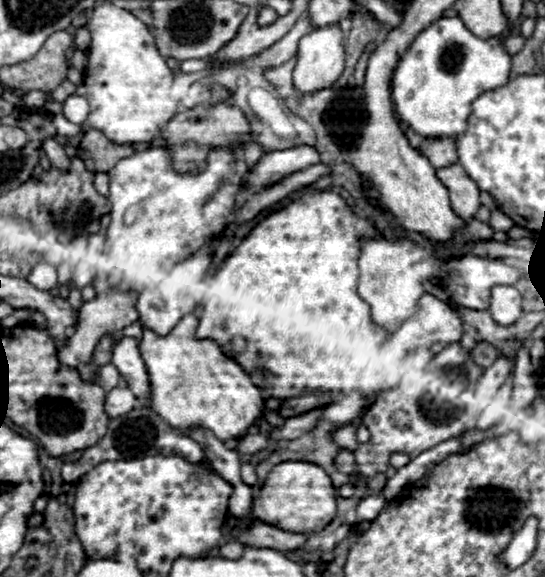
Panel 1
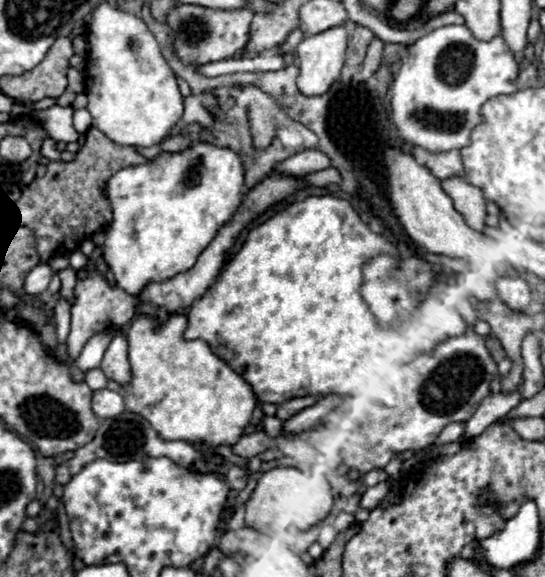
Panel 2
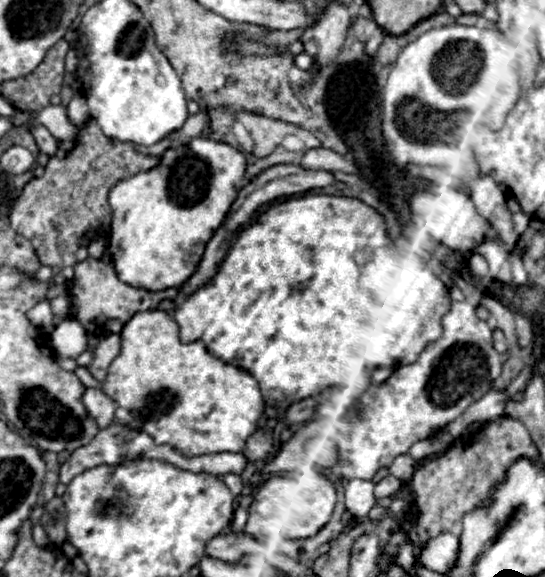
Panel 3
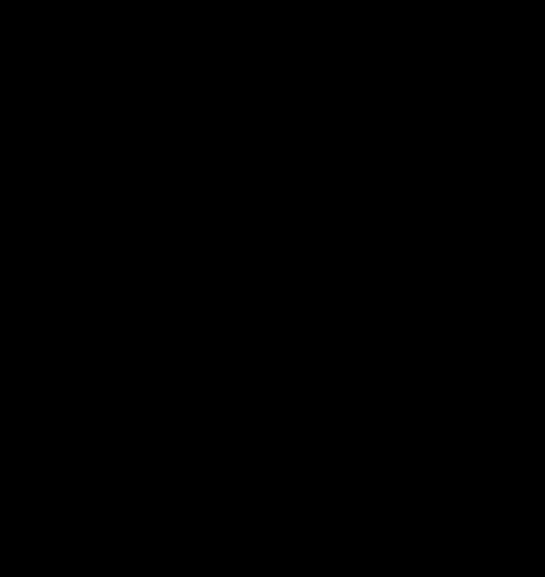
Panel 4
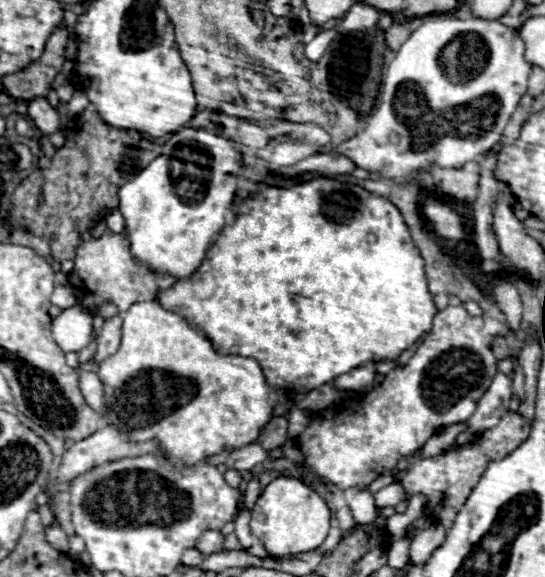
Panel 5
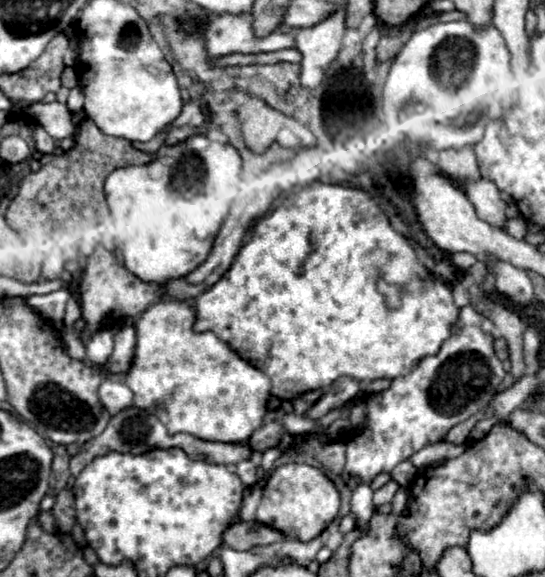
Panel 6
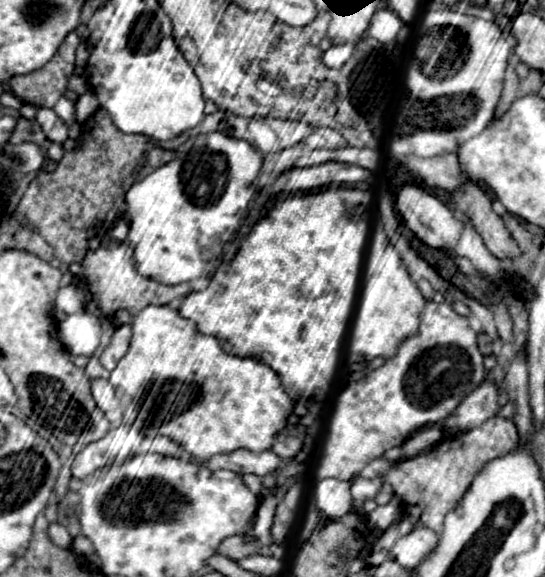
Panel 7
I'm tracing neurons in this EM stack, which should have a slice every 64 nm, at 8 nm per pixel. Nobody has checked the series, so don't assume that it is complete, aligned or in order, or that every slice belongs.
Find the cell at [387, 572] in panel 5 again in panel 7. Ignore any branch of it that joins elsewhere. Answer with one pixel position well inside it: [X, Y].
[392, 572]

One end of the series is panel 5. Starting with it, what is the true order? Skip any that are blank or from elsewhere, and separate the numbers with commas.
5, 7, 3, 6, 2, 1

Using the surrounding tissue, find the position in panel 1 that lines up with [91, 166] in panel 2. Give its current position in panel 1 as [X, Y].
[89, 159]

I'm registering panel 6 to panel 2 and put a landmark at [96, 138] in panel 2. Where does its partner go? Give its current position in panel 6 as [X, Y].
[93, 135]

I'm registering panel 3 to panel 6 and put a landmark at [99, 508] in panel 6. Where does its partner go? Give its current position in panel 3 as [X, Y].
[88, 518]

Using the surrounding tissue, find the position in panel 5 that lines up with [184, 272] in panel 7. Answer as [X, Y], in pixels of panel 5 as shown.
[173, 269]

